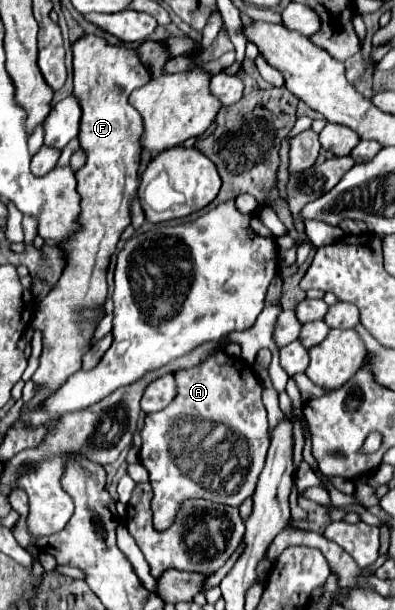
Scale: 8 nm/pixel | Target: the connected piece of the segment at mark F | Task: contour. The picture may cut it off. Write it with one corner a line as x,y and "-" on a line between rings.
83,35
79,41
73,43
73,97
77,97
79,105
81,105
81,131
79,131
79,141
81,141
81,149
87,155
87,163
75,173
77,177
77,191
81,195
81,215
79,215
79,223
83,225
83,229
73,237
73,241
69,241
67,249
69,249
69,263
65,265
65,271
59,279
59,283
51,289
49,295
45,295
39,303
37,309
33,313
33,321
31,325
41,329
43,333
43,353
39,359
39,369
33,375
33,381
41,385
39,393
23,407
23,409
33,409
35,405
39,405
49,393
53,393
69,375
73,375
75,371
81,369
81,357
87,351
89,339
95,331
93,325
75,325
73,323
73,309
83,309
83,307
101,307
105,303
107,297
107,281
105,281
105,271
109,265
109,257
113,255
119,235
123,233
123,229
131,223
129,219
129,207
137,193
139,187
139,155
141,155
141,145
139,145
139,137
141,137
141,115
127,103
131,91
143,87
145,83
149,83
149,75
143,67
143,63
139,61
137,53
131,47
113,47
109,45
105,39
95,37
95,35

